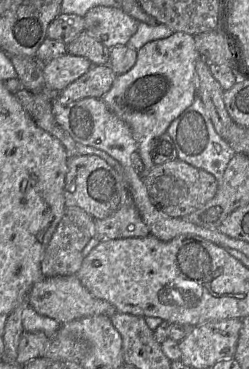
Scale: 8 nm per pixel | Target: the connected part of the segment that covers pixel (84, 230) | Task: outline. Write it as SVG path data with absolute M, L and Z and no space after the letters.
M66 207L41 260L44 277L75 275L82 266L82 251L93 237L94 218L79 207Z

